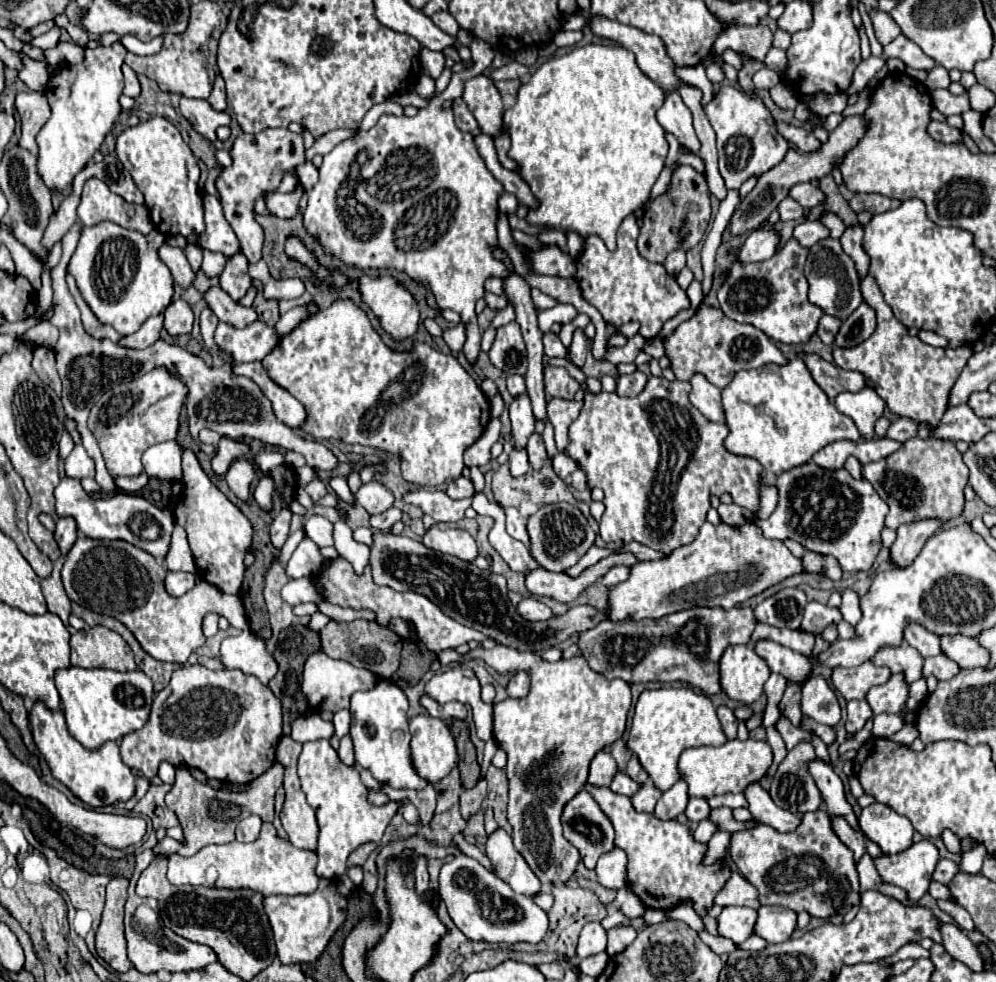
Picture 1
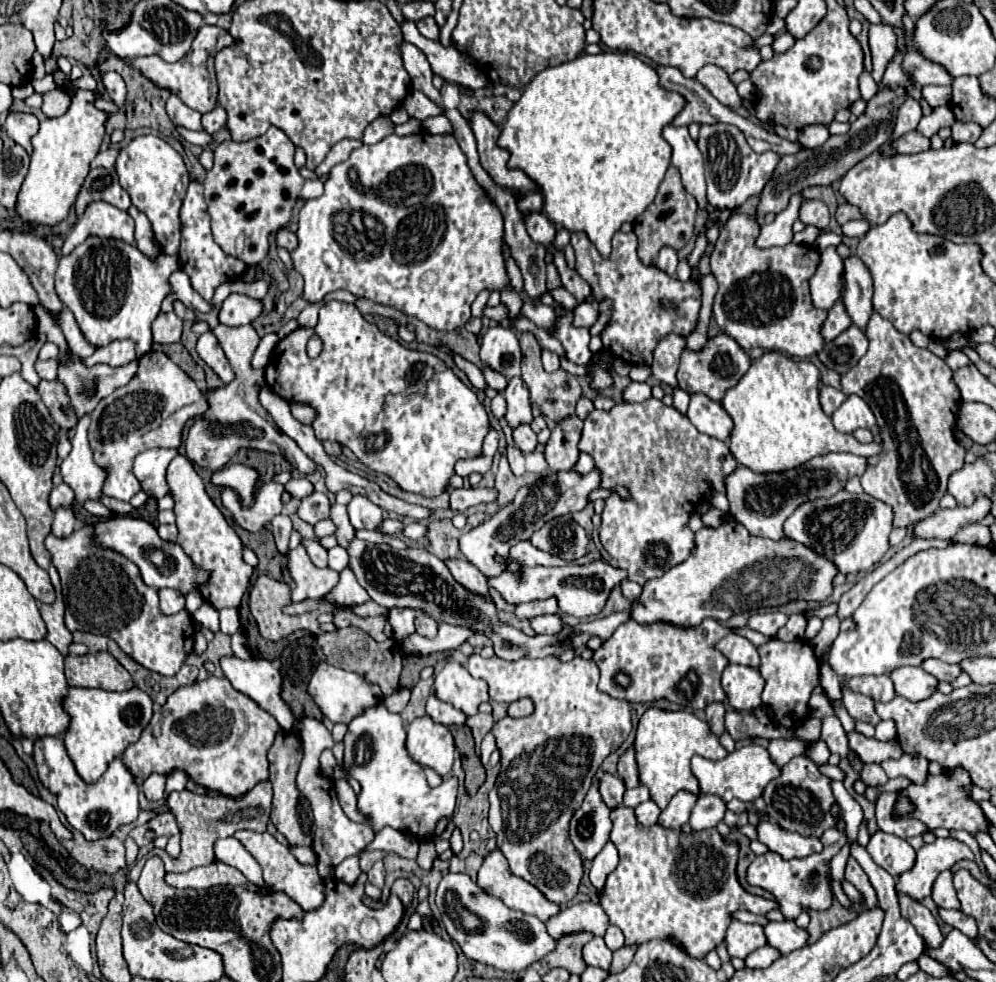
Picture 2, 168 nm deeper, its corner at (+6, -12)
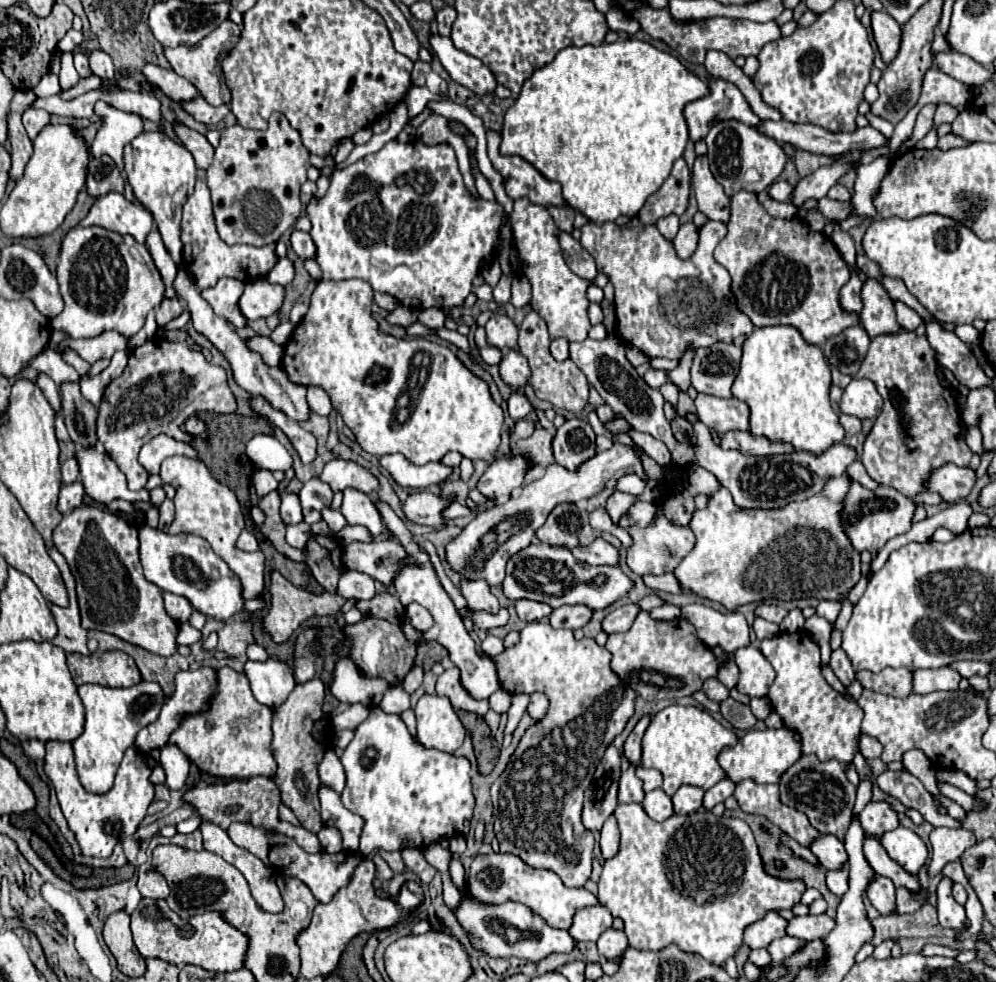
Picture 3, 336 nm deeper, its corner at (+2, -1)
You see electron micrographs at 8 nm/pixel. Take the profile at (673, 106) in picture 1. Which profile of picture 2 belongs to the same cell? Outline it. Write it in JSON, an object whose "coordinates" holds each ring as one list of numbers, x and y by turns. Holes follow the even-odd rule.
{"coordinates":[[665,127,663,139,673,149,671,165,681,171,685,189,697,199,699,209,707,209,707,195,705,195,705,175,703,175,703,157,697,149,697,143,689,137,687,127]]}

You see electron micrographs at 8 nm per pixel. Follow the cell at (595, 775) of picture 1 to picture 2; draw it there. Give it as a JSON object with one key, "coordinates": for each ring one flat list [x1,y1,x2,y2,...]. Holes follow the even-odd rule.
{"coordinates":[[603,773,599,777,599,791,601,791,601,797,603,801,607,803,607,807,615,809,621,805,623,801,623,793,625,793,625,785,621,781,621,777,613,777,609,773]]}

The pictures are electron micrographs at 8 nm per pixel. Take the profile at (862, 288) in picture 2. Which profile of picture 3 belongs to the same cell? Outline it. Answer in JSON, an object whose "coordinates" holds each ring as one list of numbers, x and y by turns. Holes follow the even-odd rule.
{"coordinates":[[867,278,861,288,861,322,867,334,873,338,877,334,885,334,885,330,899,330,901,326,895,320,895,302,889,292,875,280]]}

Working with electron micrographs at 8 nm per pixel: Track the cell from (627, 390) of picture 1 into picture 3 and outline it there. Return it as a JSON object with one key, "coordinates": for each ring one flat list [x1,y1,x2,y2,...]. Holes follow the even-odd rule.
{"coordinates":[[649,368,647,372,645,372,645,376,643,376,643,380,651,386,651,388,659,388,661,384,665,384,667,382,667,372,663,372,663,370,653,370,653,368]]}

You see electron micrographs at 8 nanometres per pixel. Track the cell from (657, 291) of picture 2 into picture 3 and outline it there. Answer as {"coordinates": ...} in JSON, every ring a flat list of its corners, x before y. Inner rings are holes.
{"coordinates":[[633,218,629,226,617,226,615,222,607,222,605,226,597,226,595,222,587,222,581,228,581,246,595,258,597,270,609,278,615,286,615,310,617,310,617,334,619,338,639,348,645,356,663,356,663,358,679,358,687,344,695,344,697,348,711,346,713,342,731,342,737,336,749,336,753,332,753,324,745,314,733,306,733,294,729,290,729,272,715,262,713,250,723,240,727,228,723,222,707,222,699,230,699,246,689,260,681,260,675,254,671,242,667,242,655,226,643,226,639,218]]}

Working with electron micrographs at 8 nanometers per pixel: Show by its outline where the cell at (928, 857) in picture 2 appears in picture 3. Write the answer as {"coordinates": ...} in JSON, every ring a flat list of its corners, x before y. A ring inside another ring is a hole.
{"coordinates":[[941,828,941,830,933,830,929,834,931,840,931,860,927,862,927,874,929,878,941,874,941,870,945,868,945,864,955,862,957,858,961,858,961,854,975,844,975,836,965,830,965,828]]}

